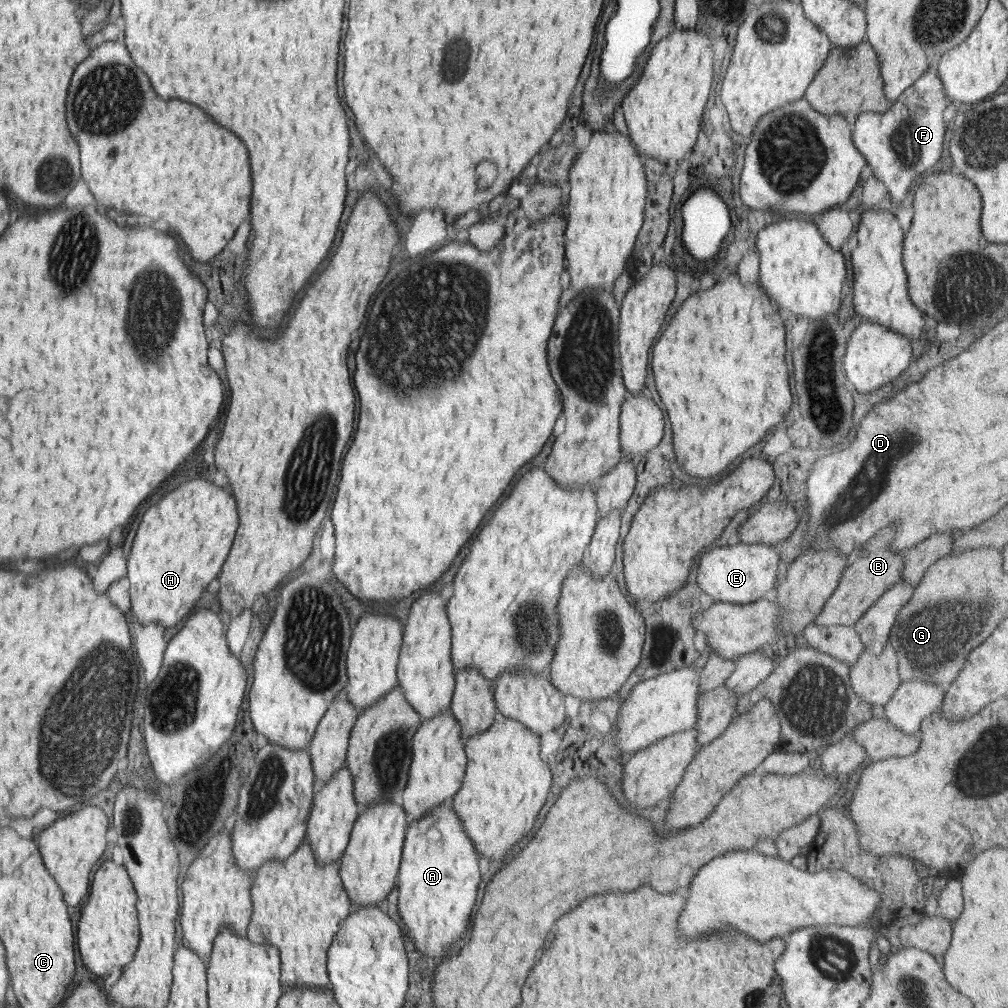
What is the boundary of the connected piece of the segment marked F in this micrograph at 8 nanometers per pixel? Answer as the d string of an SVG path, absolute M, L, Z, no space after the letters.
M933 65L886 112L861 112L854 122L853 143L870 164L872 174L884 183L888 196L895 203L901 203L912 182L924 170L933 169L942 158L947 124L942 116L947 96L943 81Z

